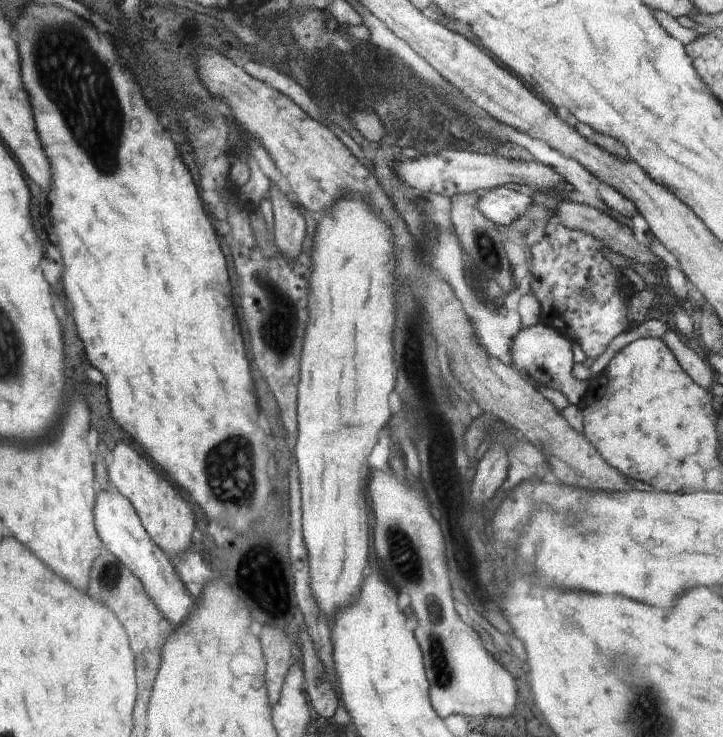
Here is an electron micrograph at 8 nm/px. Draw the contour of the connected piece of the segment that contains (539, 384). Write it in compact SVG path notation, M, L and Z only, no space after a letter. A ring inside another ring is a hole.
M537 323L522 328L510 344L511 366L525 376L538 389L560 390L570 405L579 405L588 391L589 380L576 380L572 376L574 358L569 337L553 327Z

